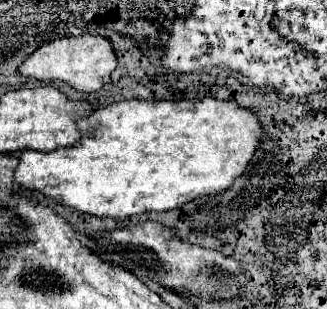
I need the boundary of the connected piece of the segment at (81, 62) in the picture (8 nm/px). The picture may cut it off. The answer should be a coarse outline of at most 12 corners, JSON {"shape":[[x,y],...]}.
{"shape":[[87,33],[41,45],[17,71],[93,93],[109,81],[111,41]]}

